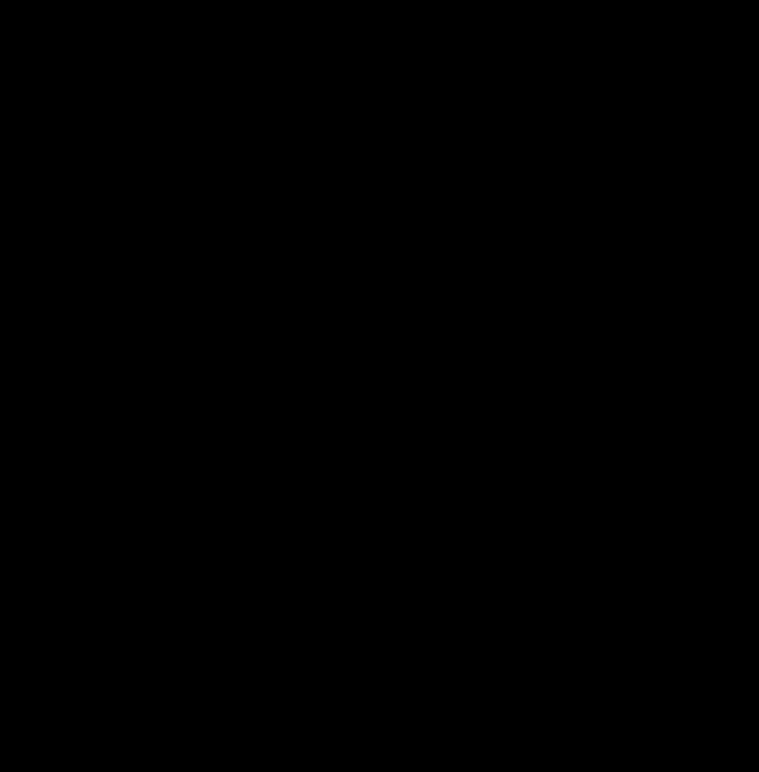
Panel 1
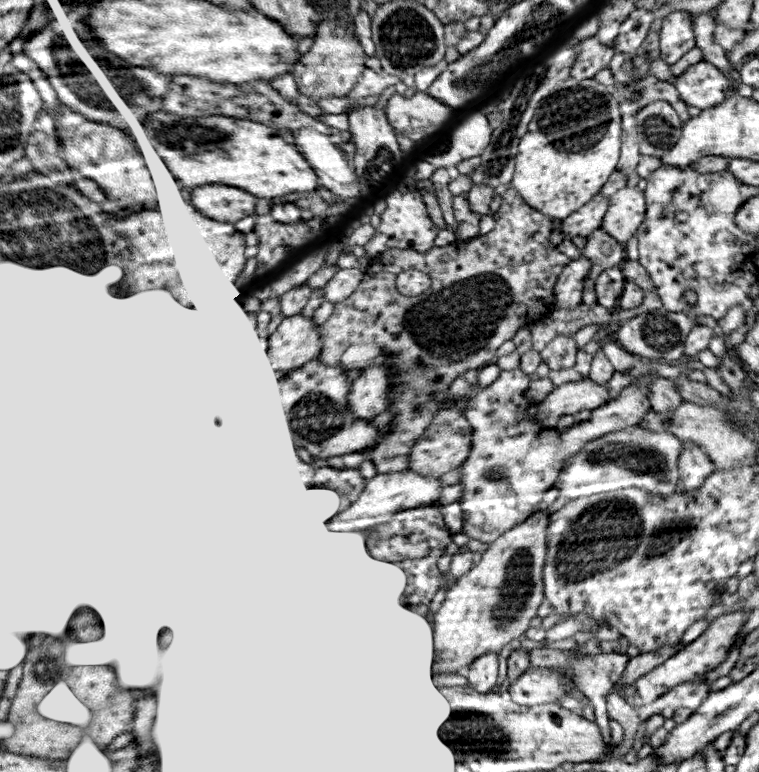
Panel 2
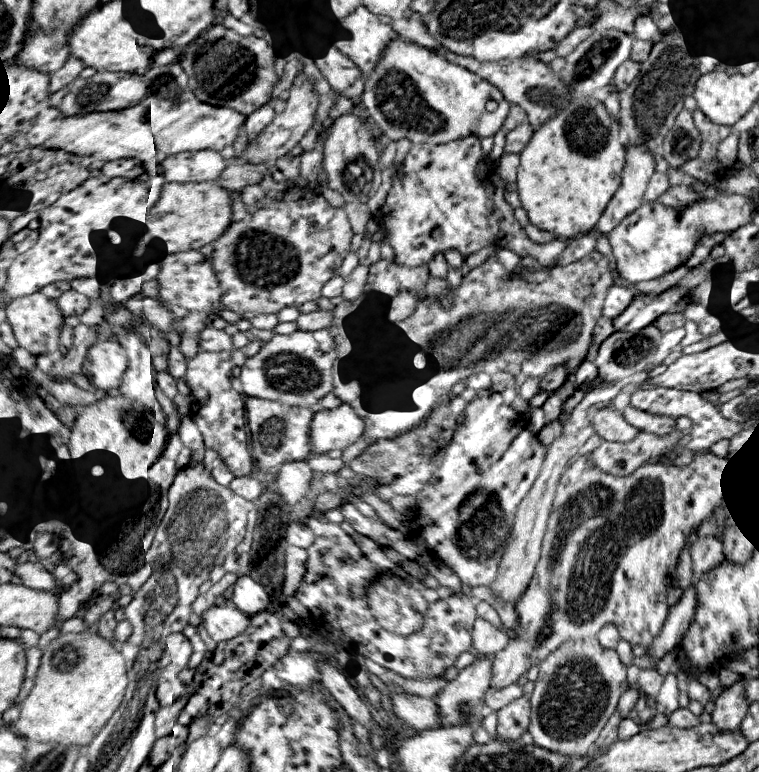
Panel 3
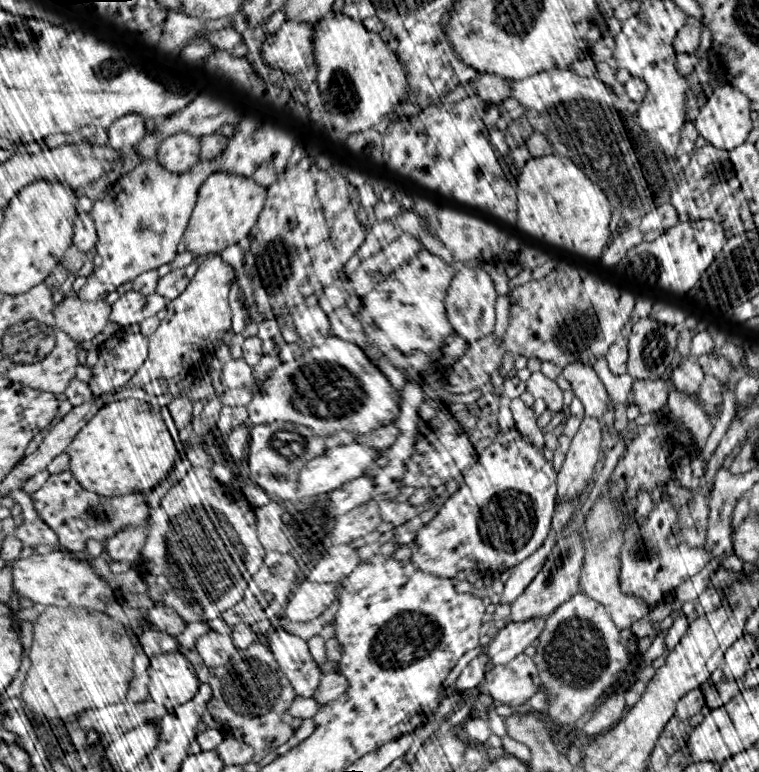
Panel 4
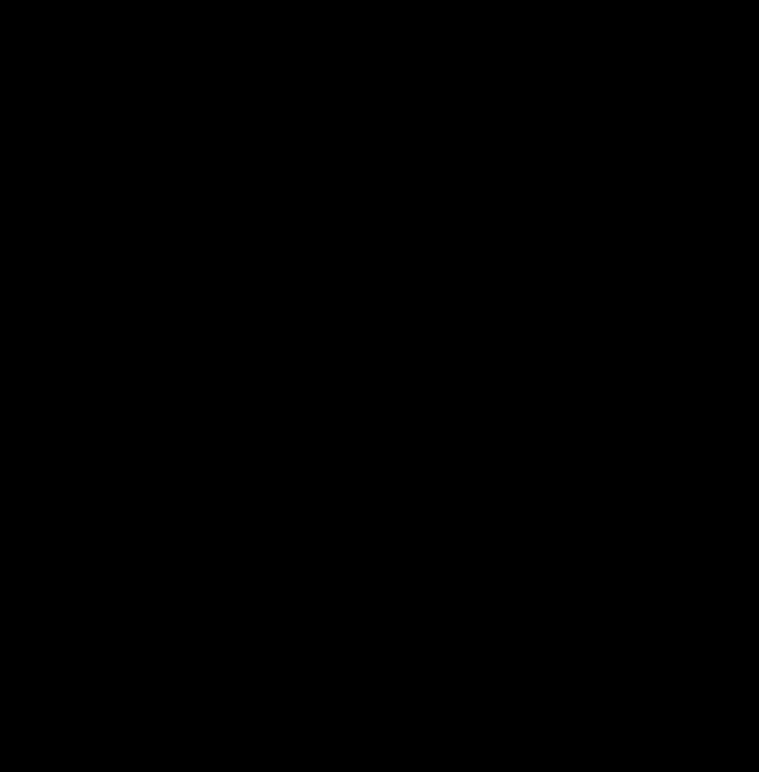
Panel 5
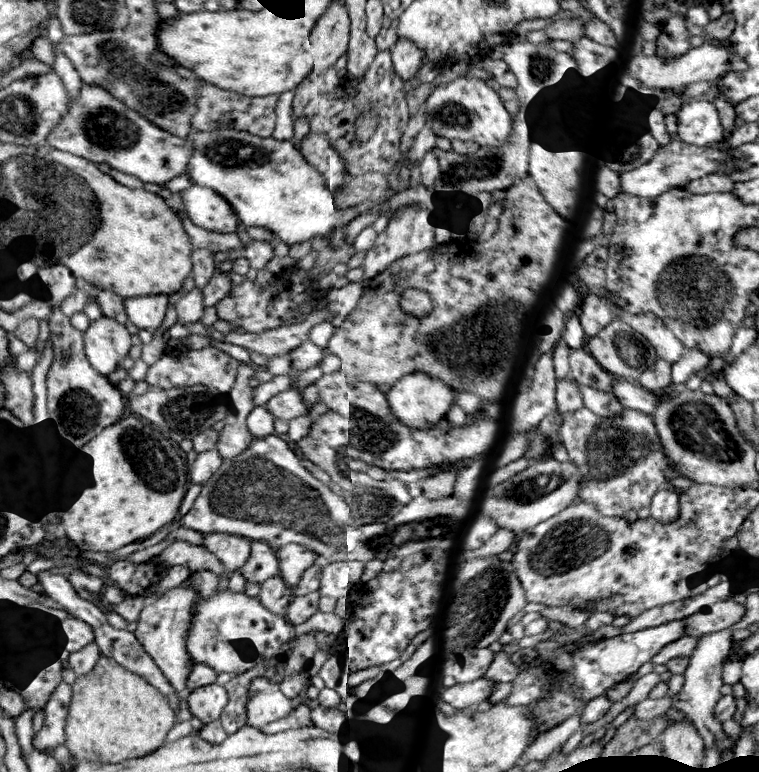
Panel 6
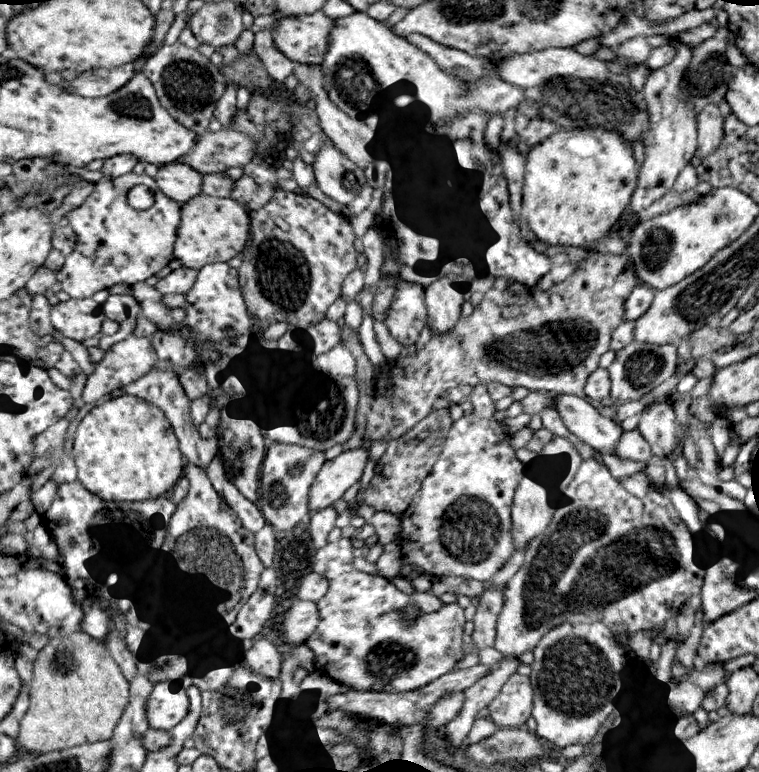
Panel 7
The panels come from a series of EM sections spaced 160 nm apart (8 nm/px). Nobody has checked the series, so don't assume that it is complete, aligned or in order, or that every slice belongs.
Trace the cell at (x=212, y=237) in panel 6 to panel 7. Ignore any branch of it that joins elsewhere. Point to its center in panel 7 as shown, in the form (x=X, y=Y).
(x=302, y=246)

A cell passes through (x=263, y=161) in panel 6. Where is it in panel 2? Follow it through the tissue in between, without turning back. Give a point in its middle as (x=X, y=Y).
(x=227, y=150)

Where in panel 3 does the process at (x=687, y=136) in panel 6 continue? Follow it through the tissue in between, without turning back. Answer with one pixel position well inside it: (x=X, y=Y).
(x=723, y=99)

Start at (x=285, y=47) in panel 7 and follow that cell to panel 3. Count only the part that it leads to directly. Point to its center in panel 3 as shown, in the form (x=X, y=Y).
(x=363, y=38)

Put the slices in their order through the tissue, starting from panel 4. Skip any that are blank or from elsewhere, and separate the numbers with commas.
4, 7, 3, 2, 6

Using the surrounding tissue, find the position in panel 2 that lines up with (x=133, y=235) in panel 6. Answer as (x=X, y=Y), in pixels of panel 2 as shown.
(x=135, y=257)

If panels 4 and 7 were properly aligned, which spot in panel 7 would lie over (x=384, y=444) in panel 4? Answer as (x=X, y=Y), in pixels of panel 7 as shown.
(x=353, y=467)

